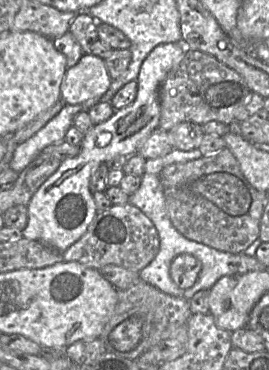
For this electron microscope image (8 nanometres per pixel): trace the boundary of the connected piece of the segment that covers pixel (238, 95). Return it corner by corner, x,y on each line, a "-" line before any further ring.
187,50
182,61
170,71
160,87
159,128
168,132
183,122
203,125
210,121
222,122
228,126
236,120
238,109
248,102
252,93
244,78
234,69
200,50

